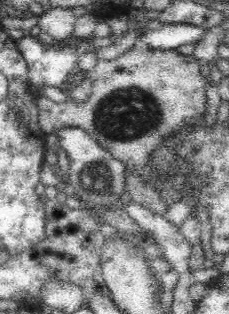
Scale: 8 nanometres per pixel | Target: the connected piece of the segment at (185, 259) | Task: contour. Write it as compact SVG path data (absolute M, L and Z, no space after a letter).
M133 201L120 206L136 225L155 237L158 247L163 250L163 258L177 271L180 276L179 280L190 282L189 257L192 253L192 246L189 246L181 236L180 229L171 225L165 216L155 214L147 207Z

